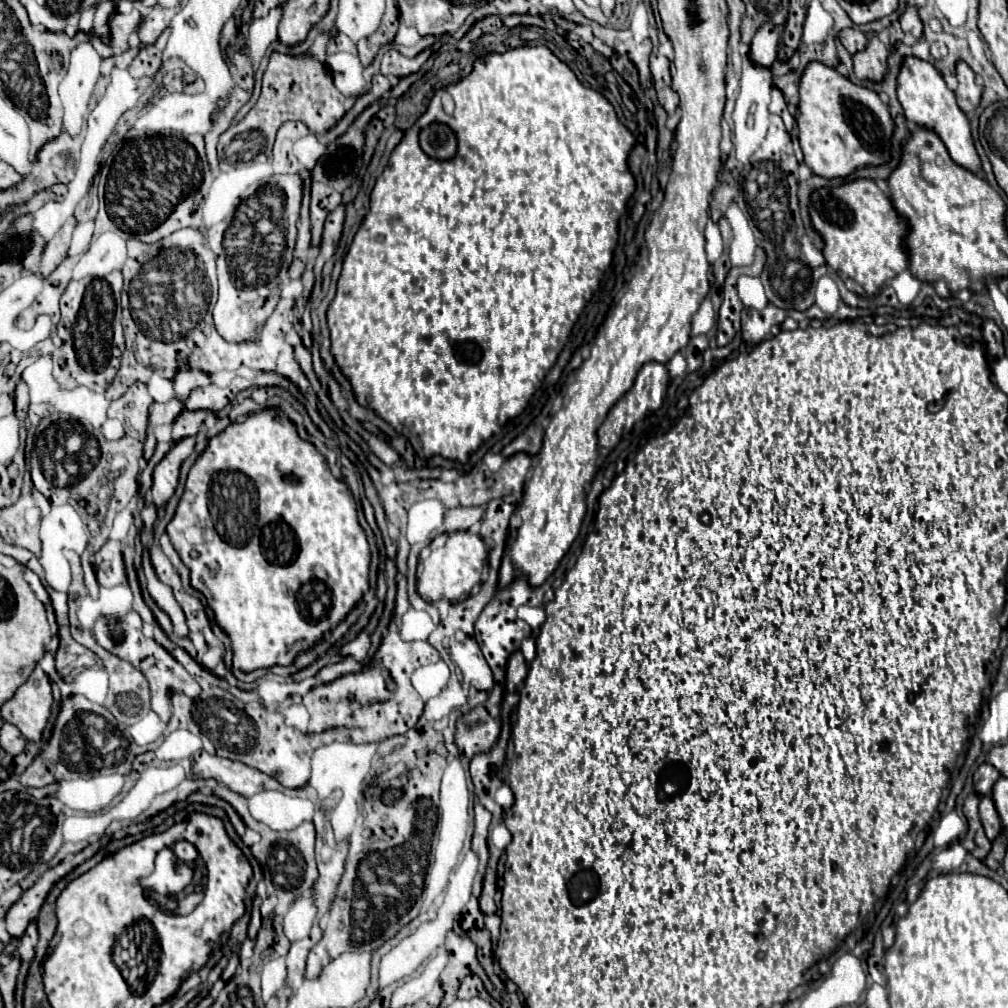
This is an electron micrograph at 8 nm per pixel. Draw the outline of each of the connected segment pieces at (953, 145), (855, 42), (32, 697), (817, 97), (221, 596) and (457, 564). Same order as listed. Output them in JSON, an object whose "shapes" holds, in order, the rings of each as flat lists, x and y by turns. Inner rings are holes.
{"shapes":[[[905,58,897,82,899,82,897,96,899,96,899,102,905,110,905,118,919,128,927,128,927,130,935,132,943,140,943,144,949,150,949,156,953,158,955,164,967,168,973,174,979,174,981,172,981,158,973,146,969,120,961,112,961,108,957,106,955,94,947,88,943,76,931,64,925,64,923,60]],[[855,28,841,30,839,40,851,54,857,54,857,52,865,50,865,46,867,46,867,36,861,30,855,30]],[[37,666,29,680,1,708,1,718,15,724,27,740,39,742,51,718,53,694,47,674]],[[811,62,799,86,799,144,805,154,805,164,827,180,847,178,851,172,865,166,883,166,891,160,891,136,895,124,889,108,881,102,875,90,857,86,835,68,821,62]],[[275,408,255,412,247,416,245,422,231,424,221,434,209,440,205,452,189,470,185,492,181,496,175,518,167,524,167,534,171,538,171,544,179,552,179,558,191,570,191,586,205,596,209,608,215,612,215,622,231,638,233,668,239,668,241,672,251,672,257,668,271,668,271,666,289,666,301,652,307,652,309,648,319,644,325,632,331,632,355,608,357,598,361,598,369,590,371,550,367,544,365,530,357,522,357,506,349,486,333,478,325,458,317,452,317,448,309,442,303,442,297,436,293,422,281,410],[191,550,197,550,201,556,193,560,189,556]],[[455,532,449,536,445,546,431,550,429,558,423,562,423,574,419,578,417,590,427,602,437,602,441,598,447,600,459,600,463,594,469,594,473,586,481,582,481,572,487,562,489,550,481,536,471,532]]]}

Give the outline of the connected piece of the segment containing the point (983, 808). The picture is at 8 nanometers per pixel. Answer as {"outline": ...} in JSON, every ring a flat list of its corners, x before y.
{"outline":[[985,796,979,804,979,814,981,814,981,822,985,828,985,834,989,840,995,840,1001,834,1001,818,999,812,995,808,995,802,991,796]]}

